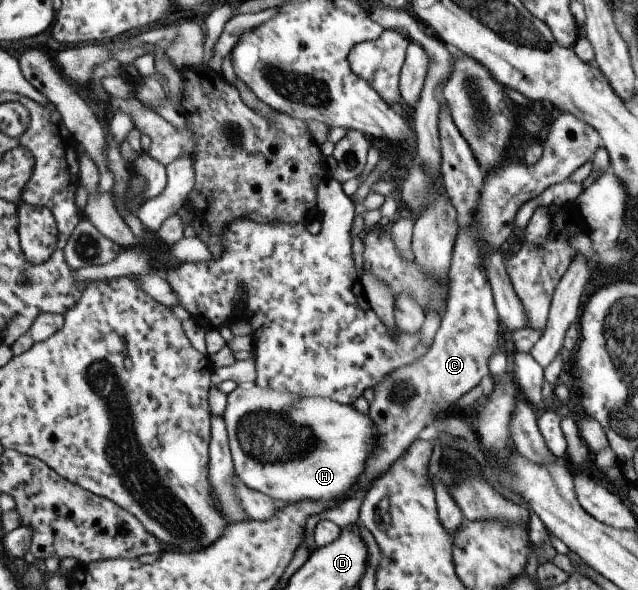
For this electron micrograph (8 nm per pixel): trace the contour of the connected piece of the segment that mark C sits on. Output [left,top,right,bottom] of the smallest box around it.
[346,112,601,498]

